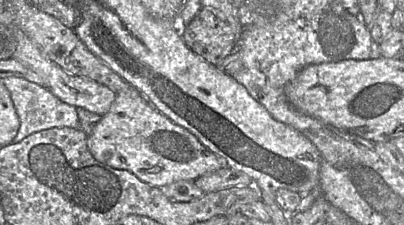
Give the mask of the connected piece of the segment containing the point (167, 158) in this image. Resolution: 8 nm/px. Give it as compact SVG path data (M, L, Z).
M132 86L116 95L109 111L101 116L87 135L87 145L97 161L129 171L157 188L181 180L194 181L226 166L192 133L162 115Z

